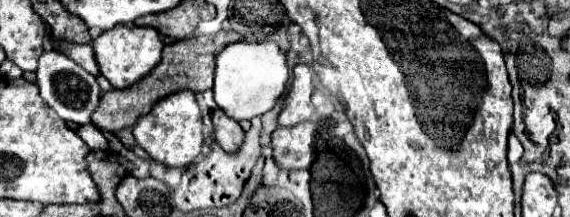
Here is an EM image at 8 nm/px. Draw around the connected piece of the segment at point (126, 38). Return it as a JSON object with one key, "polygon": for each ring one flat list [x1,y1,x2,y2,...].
{"polygon":[[117,25,109,31,103,31,93,43,95,51,95,61,99,65,101,75,115,87,115,89,127,89,139,79,143,79,151,69,161,61,161,51,163,51,163,41,157,29,153,27,125,27]]}

